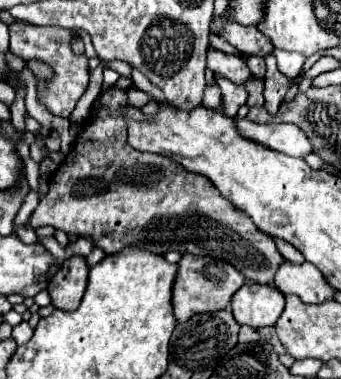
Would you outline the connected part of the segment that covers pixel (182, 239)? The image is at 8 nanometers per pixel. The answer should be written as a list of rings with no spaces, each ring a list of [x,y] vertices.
[[[108,89],[102,99],[94,107],[94,115],[98,121],[88,123],[84,133],[76,139],[74,149],[66,155],[64,163],[48,181],[48,193],[42,197],[40,205],[32,213],[28,227],[38,229],[44,225],[52,225],[54,229],[62,229],[68,235],[92,235],[94,245],[104,249],[108,255],[118,253],[126,247],[138,247],[156,255],[166,251],[190,253],[190,255],[208,255],[216,259],[232,257],[232,265],[248,279],[260,285],[272,285],[278,267],[284,263],[274,239],[264,235],[252,219],[236,209],[204,175],[196,175],[186,171],[180,163],[156,155],[142,153],[128,145],[126,141],[126,121],[120,117],[120,109],[124,109],[124,91]]]

